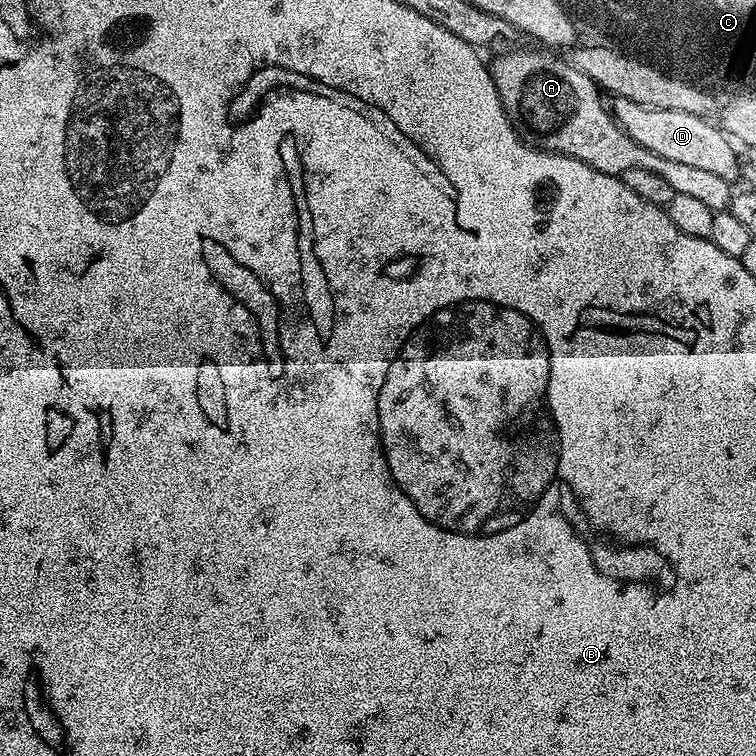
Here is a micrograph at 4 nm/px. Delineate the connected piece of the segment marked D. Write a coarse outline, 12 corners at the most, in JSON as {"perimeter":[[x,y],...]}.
{"perimeter":[[611,101],[638,146],[735,181],[737,145],[698,114]]}

